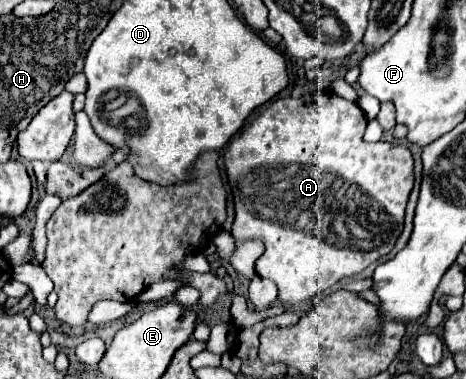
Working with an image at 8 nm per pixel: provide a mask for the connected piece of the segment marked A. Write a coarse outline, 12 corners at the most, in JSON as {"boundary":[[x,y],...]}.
{"boundary":[[334,92],[280,98],[224,152],[232,236],[288,306],[402,232],[402,144]]}

